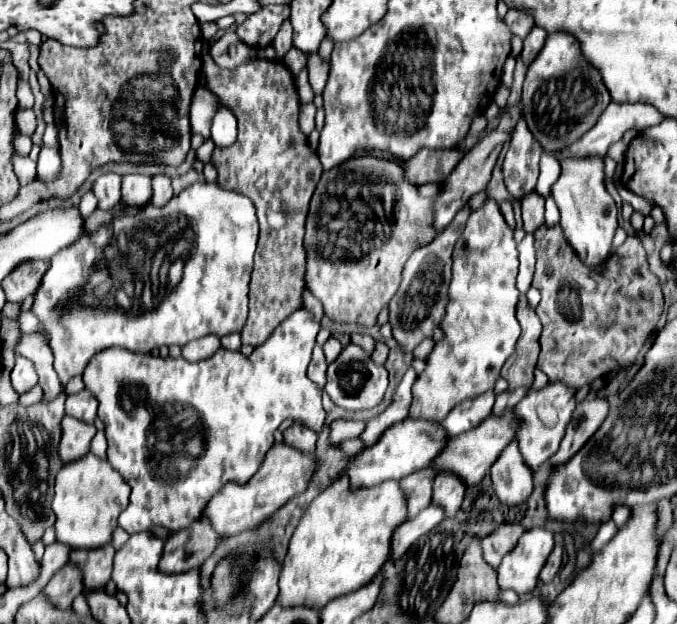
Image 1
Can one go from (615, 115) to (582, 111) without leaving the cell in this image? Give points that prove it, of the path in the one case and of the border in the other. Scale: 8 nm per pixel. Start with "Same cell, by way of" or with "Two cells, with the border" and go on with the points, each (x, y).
Two cells, with the border (578, 139), (581, 138), (581, 135), (587, 134), (588, 130), (591, 130), (599, 122), (600, 116), (604, 113), (604, 110), (607, 110), (611, 101)

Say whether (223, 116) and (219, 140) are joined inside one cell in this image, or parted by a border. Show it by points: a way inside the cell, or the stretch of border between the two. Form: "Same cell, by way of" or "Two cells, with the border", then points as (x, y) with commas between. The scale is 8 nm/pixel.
Same cell, by way of (219, 128)

